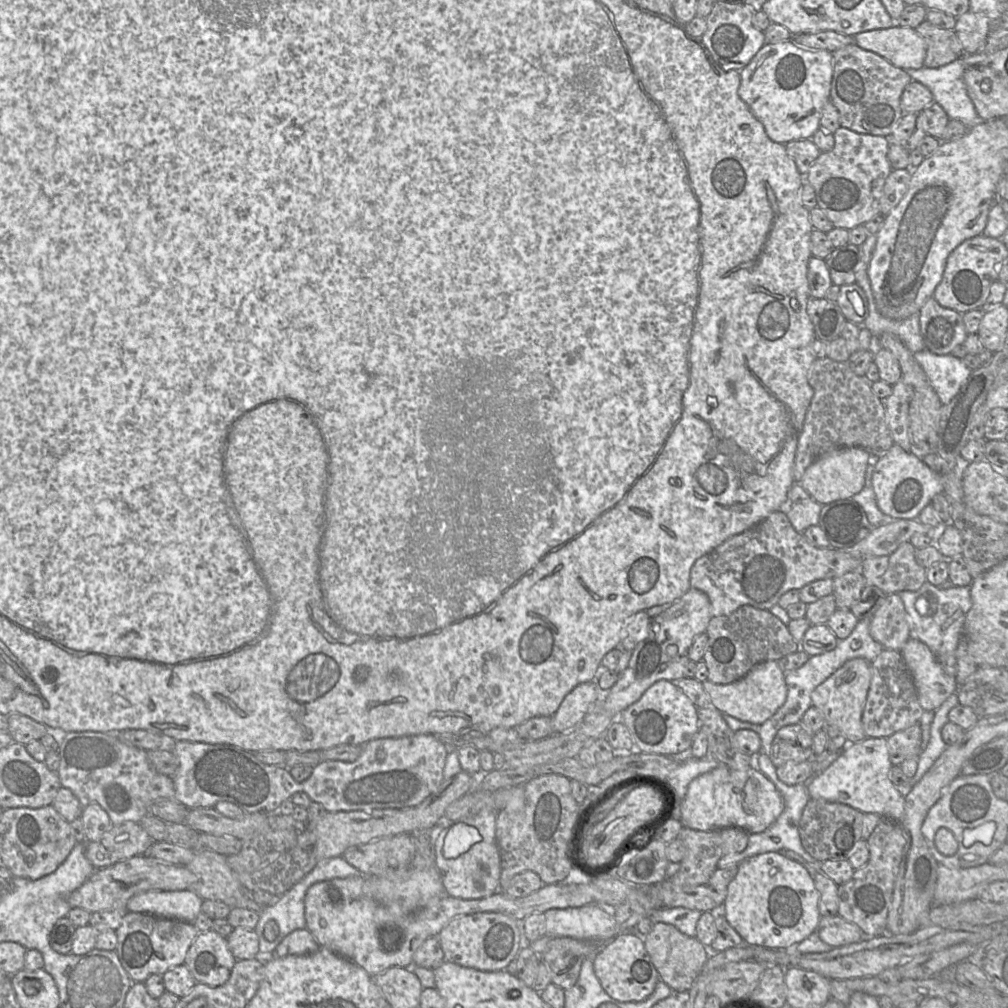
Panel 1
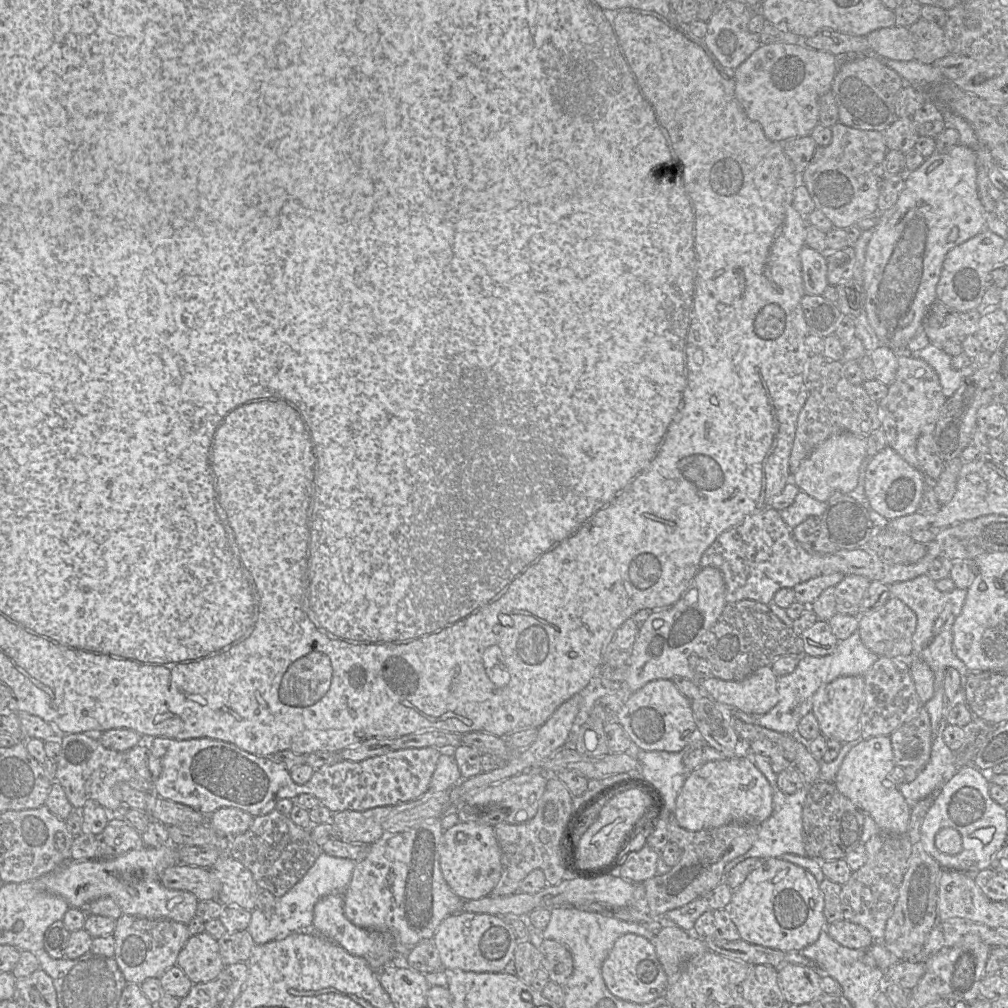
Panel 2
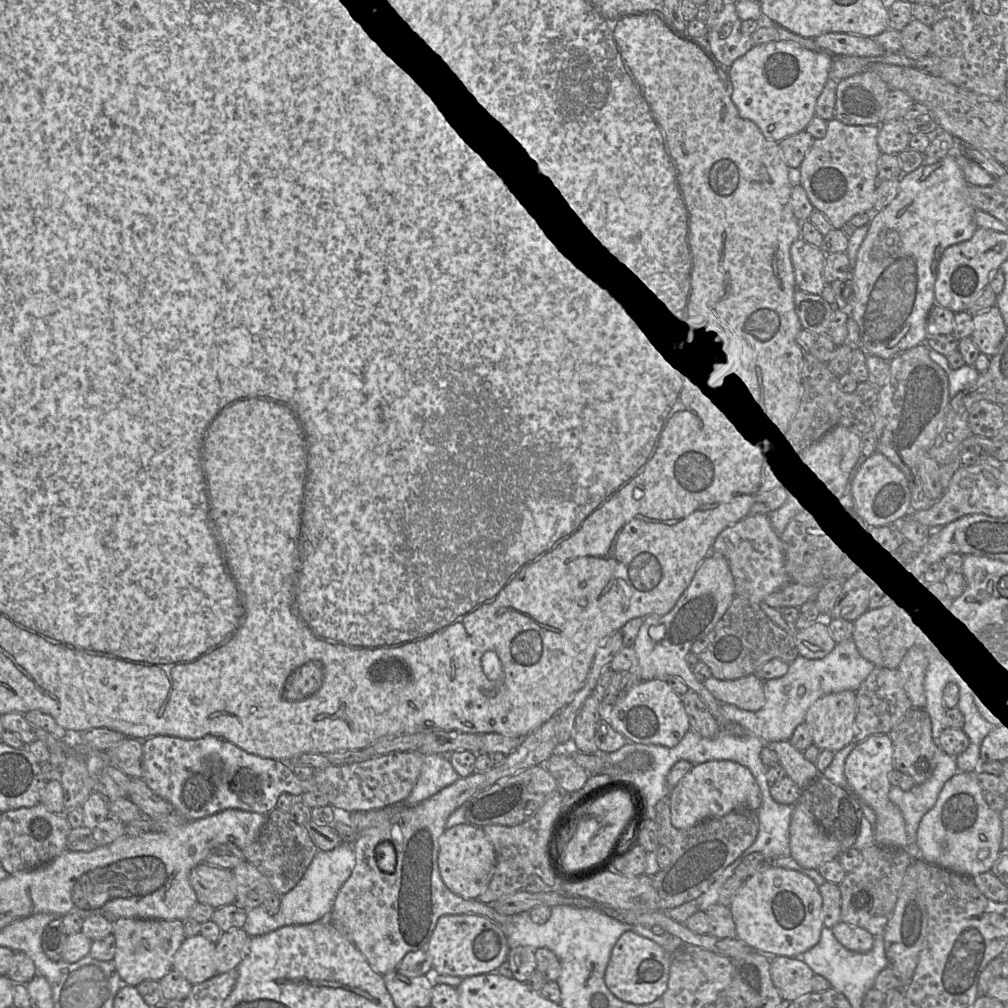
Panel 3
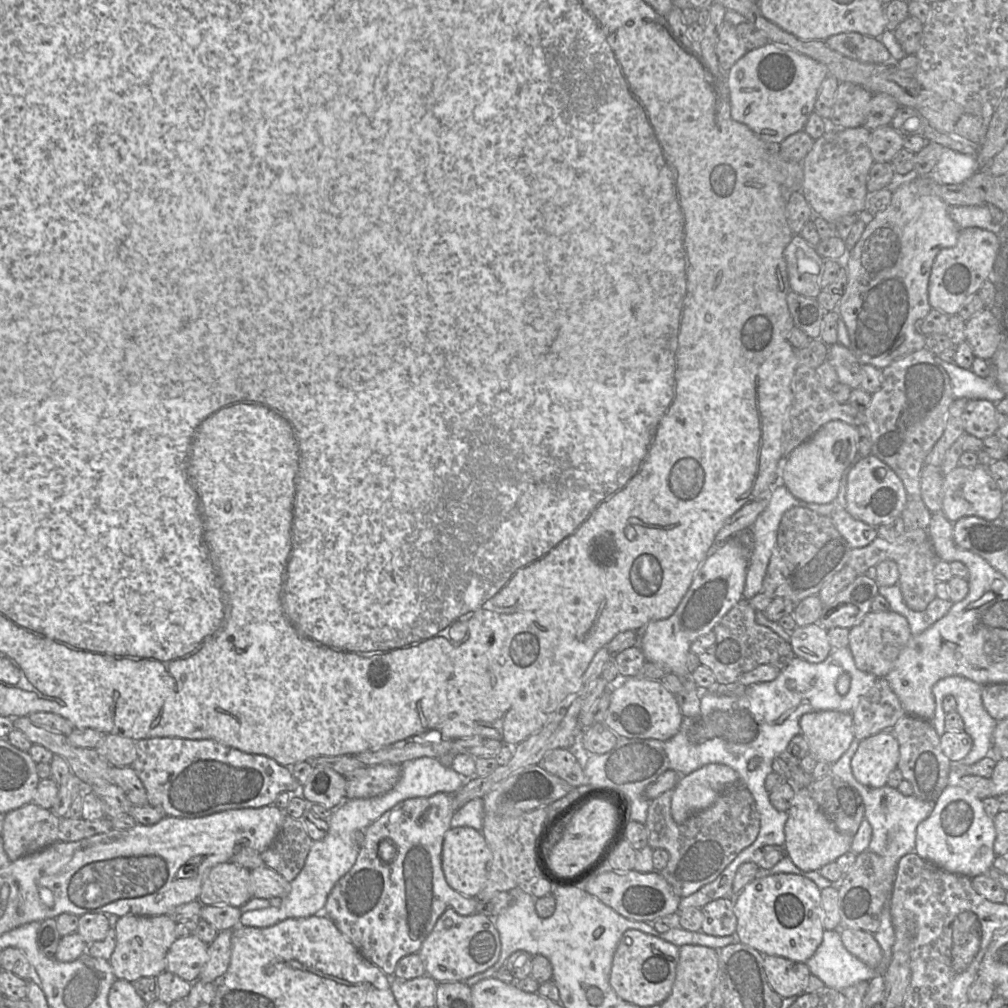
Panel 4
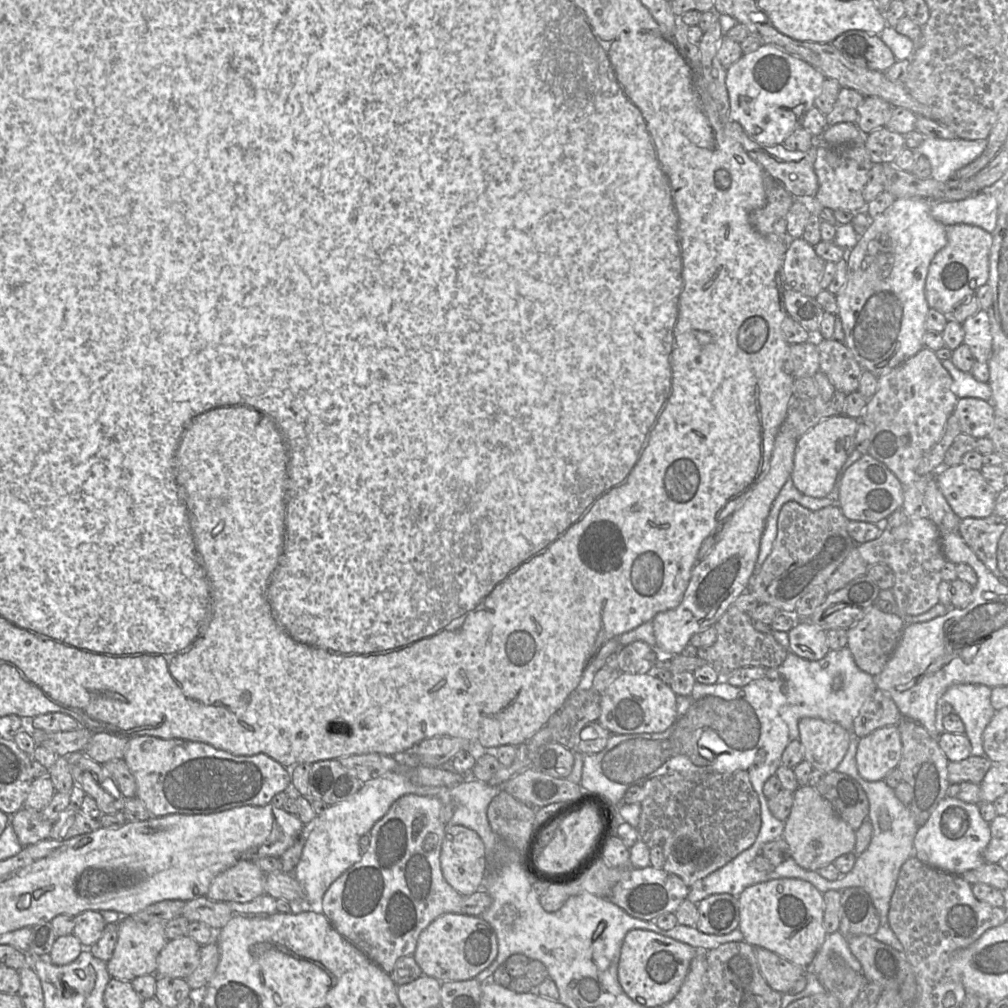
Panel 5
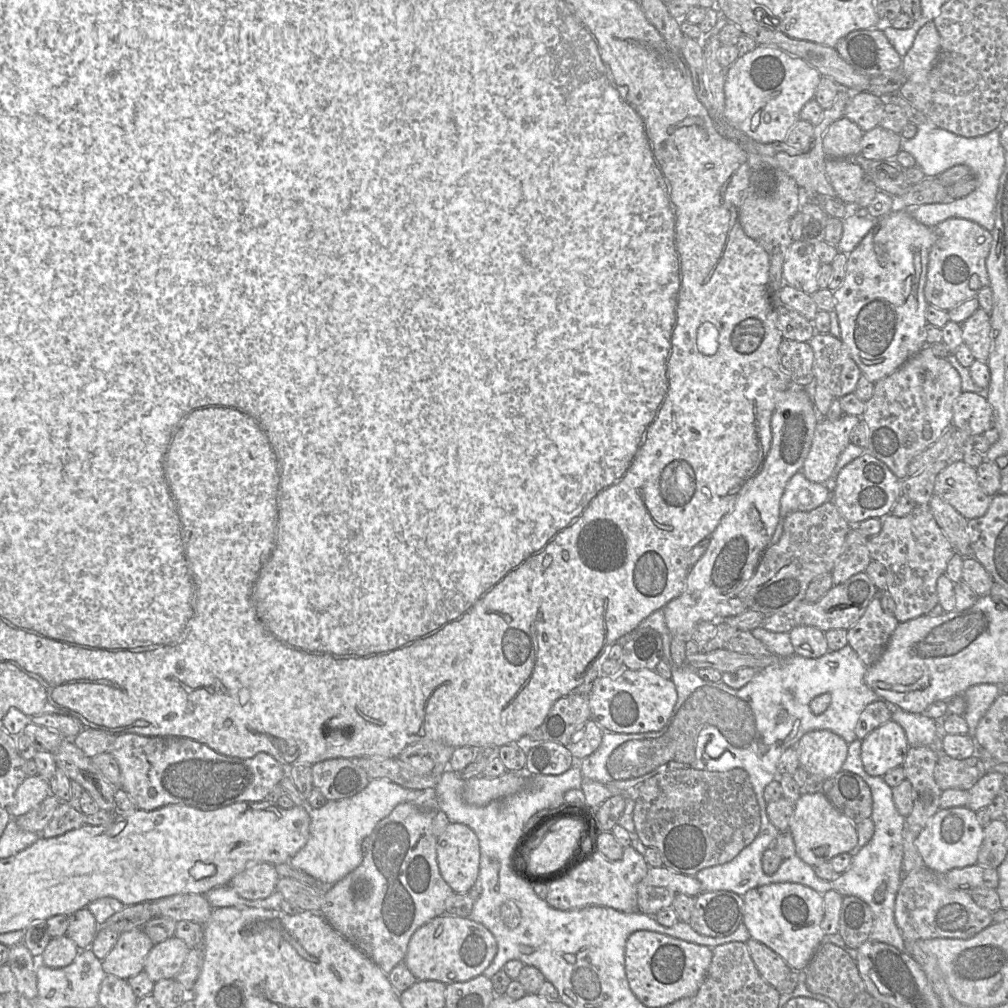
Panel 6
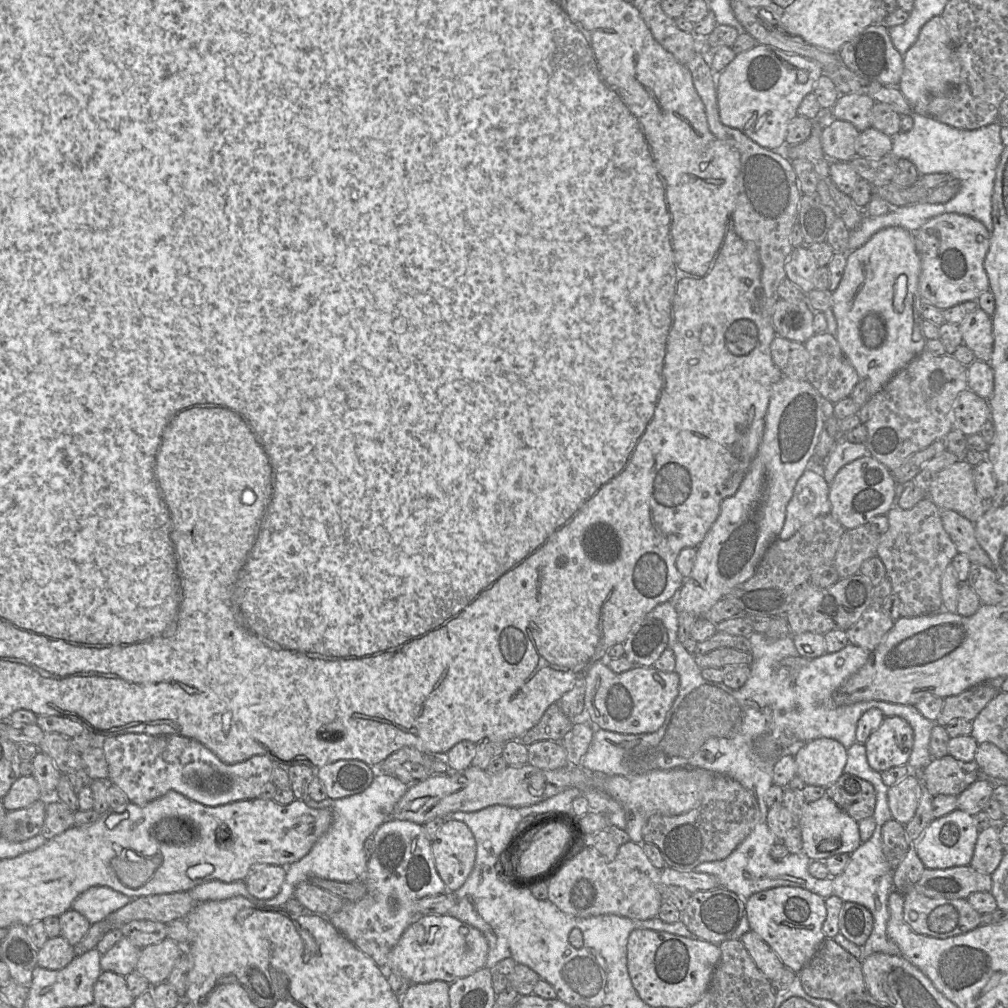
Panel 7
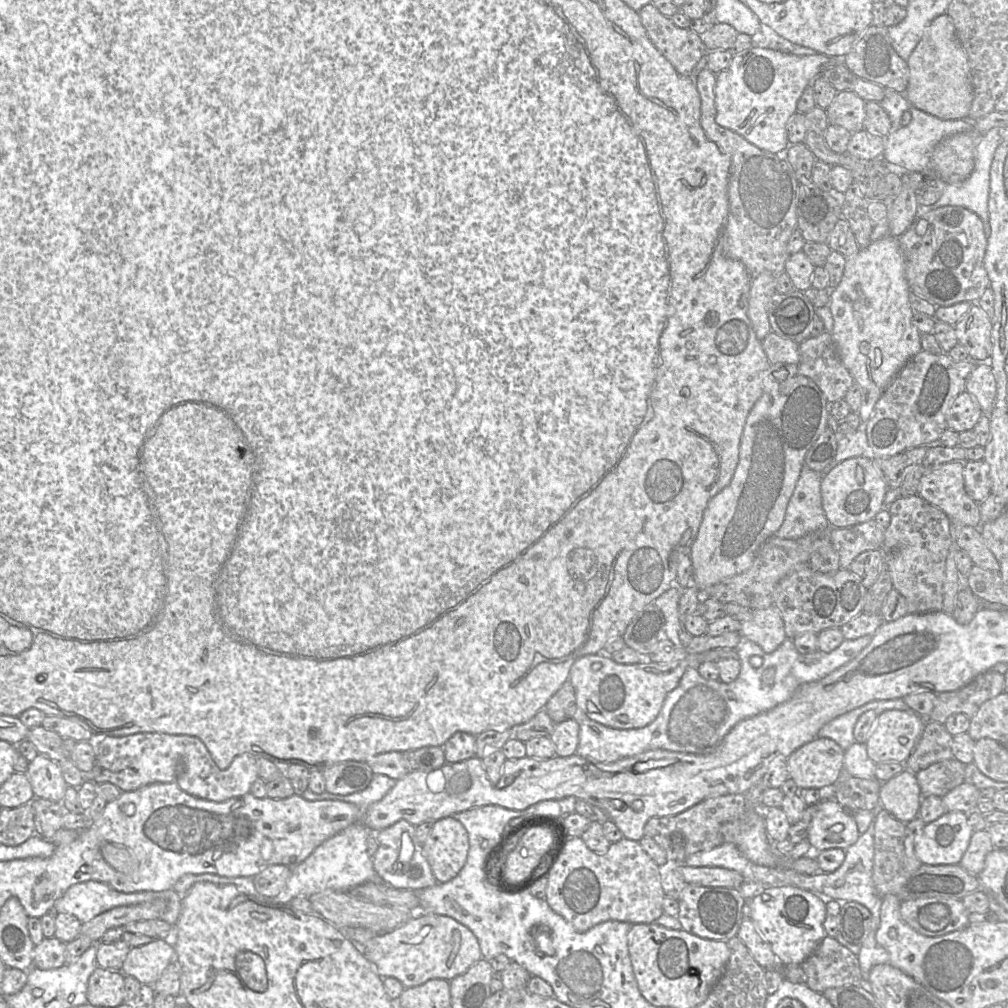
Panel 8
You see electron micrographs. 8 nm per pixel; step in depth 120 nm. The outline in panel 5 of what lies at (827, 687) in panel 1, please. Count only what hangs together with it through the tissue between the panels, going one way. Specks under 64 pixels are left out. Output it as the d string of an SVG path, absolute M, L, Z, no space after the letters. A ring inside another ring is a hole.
M807 717L799 720L798 729L804 760L824 773L835 771L848 751L852 732L837 723Z

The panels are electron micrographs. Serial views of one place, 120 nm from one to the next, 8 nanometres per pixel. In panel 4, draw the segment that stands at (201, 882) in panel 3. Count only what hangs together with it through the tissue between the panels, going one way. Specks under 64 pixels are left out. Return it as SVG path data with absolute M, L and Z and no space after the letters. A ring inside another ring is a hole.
M232 862L214 866L202 883L198 901L203 906L242 907L252 898L250 871Z

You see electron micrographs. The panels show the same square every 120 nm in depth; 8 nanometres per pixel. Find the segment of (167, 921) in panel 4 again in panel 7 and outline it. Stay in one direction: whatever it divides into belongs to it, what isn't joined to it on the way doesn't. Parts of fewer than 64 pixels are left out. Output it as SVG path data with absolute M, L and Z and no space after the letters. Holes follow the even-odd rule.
M122 937L106 953L101 955L101 970L126 977L135 971L140 951L141 949L127 937Z

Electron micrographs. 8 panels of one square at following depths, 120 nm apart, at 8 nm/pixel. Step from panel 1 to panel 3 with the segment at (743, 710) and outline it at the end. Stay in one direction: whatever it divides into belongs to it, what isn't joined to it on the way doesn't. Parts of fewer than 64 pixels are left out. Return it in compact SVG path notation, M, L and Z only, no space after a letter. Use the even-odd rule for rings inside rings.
M751 674L735 680L718 680L714 677L704 683L706 689L722 704L756 712L766 702L764 681Z

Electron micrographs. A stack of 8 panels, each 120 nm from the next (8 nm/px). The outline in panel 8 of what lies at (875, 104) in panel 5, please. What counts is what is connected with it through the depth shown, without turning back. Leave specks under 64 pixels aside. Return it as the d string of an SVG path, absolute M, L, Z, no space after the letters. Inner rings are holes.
M853 91L837 92L826 109L828 123L842 126L851 133L864 130L865 103L866 101Z

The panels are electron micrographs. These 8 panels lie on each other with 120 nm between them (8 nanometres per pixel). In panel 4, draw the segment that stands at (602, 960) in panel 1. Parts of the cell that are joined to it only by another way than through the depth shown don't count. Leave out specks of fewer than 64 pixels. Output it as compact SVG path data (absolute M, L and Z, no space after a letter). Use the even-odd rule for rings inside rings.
M626 930L614 953L610 985L623 1000L639 1007L661 1004L671 993L679 947L639 930Z

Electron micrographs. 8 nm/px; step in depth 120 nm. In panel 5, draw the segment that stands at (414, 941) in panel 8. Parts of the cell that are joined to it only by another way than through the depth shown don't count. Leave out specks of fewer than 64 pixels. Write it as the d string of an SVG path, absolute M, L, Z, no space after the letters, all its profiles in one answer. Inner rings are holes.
M445 913L421 932L413 956L424 975L442 983L474 979L492 964L497 954L496 934L483 918Z

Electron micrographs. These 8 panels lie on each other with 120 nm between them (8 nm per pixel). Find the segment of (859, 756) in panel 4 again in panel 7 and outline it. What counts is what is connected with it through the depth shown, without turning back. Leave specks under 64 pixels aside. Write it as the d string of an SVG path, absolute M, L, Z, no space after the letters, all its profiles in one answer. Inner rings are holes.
M885 717L865 743L867 761L877 772L908 764L914 742L910 724L901 717Z

